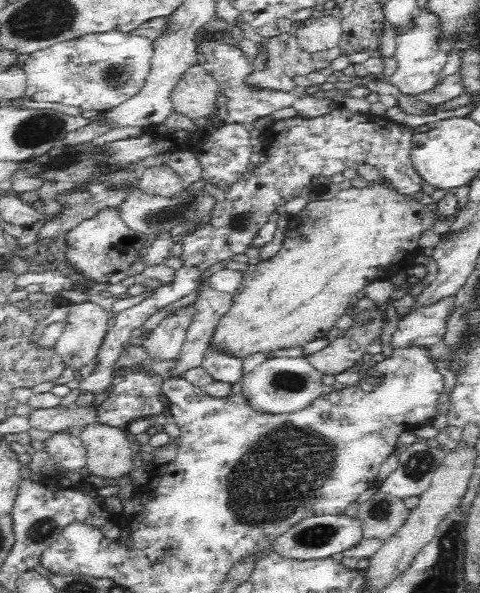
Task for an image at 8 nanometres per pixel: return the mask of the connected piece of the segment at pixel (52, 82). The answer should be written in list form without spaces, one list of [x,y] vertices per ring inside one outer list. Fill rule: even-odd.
[[[119,30],[84,34],[67,42],[58,42],[45,50],[33,52],[24,61],[23,70],[27,77],[27,91],[24,96],[37,102],[48,102],[52,105],[61,103],[81,108],[83,111],[104,112],[115,108],[141,90],[150,73],[153,52],[152,40],[149,38],[133,33],[123,33]]]

